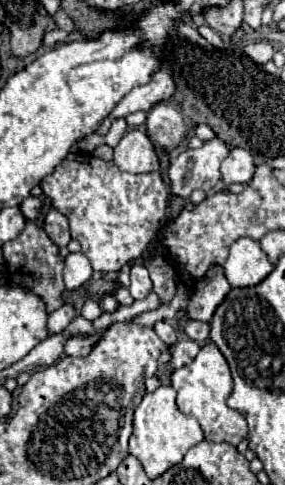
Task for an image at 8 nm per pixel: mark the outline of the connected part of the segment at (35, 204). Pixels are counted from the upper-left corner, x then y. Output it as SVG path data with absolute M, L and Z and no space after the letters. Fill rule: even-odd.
M29 195L23 203L21 203L21 211L25 215L25 219L37 219L41 213L41 199Z

